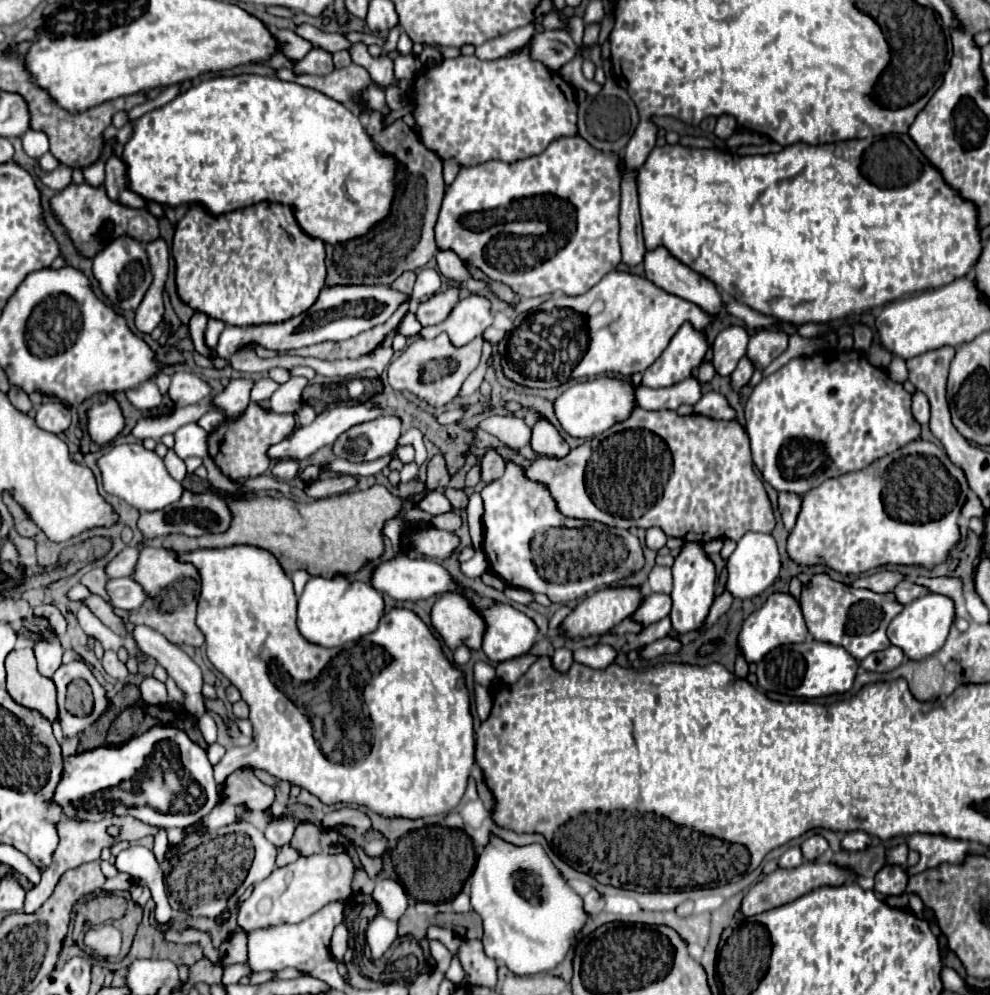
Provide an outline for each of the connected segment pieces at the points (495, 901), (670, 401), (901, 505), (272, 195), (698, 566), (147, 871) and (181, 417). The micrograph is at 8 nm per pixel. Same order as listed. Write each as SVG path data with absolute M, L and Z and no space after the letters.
M491 836L469 884L471 906L483 920L485 954L503 962L517 976L553 970L574 948L577 932L587 920L583 900L561 878L539 844L519 848Z
M695 376L669 388L637 388L637 406L643 410L677 410L681 404L694 406L701 398L701 384Z
M913 440L909 444L905 444L903 448L891 452L889 456L883 456L881 460L875 460L873 464L865 466L863 470L857 470L857 472L847 472L847 474L841 474L837 478L829 478L825 480L821 486L817 488L811 488L809 492L801 494L801 512L797 514L797 524L793 526L793 530L789 530L789 536L787 536L787 554L789 558L799 564L799 566L827 566L839 574L861 574L861 572L867 572L867 570L873 570L873 568L879 568L879 566L885 566L885 564L895 564L895 566L923 566L923 568L935 568L937 564L945 562L951 554L951 550L961 542L961 530L959 530L959 514L961 514L961 508L965 504L965 500L969 500L969 496L973 496L973 490L969 488L967 480L965 480L965 474L961 472L961 468L957 468L949 458L947 458L947 452L943 448L939 448L937 444L929 442L929 440Z
M257 74L215 76L215 78L199 82L197 86L191 86L189 90L179 94L169 104L143 114L141 118L133 120L131 126L133 126L131 140L125 142L123 156L121 156L121 160L125 160L125 172L129 172L129 190L133 190L141 198L157 202L157 204L167 204L171 208L179 208L183 204L199 204L209 214L219 216L225 212L233 212L237 208L245 208L249 204L257 204L261 200L277 202L277 204L285 204L285 206L293 208L293 214L305 234L319 238L323 242L329 242L329 244L339 244L339 242L367 234L391 210L391 200L393 200L393 190L395 190L393 182L395 182L395 170L397 170L399 162L373 148L373 142L367 136L361 120L349 108L345 108L341 102L337 102L313 88L299 86L297 82L283 82L279 78L257 76Z
M685 542L681 554L675 558L673 564L673 592L671 592L671 600L673 600L673 608L671 608L671 624L673 630L679 634L685 632L693 632L699 630L709 614L709 608L713 604L713 590L715 590L715 566L713 562L707 558L705 550L701 544L695 542Z
M131 846L129 850L123 850L117 854L117 870L125 872L129 876L133 876L135 880L147 882L151 894L153 894L153 902L155 902L155 922L157 924L169 924L173 920L173 912L171 906L167 902L167 894L165 894L165 882L163 882L163 870L157 866L157 860L153 856L151 850L147 850L145 846Z
M209 398L193 404L193 406L185 406L185 408L175 408L175 412L165 414L165 416L155 416L155 418L141 418L137 422L137 426L133 428L133 436L135 438L153 438L153 440L161 440L161 436L165 434L173 434L177 428L189 424L189 422L197 422L205 412L209 410L217 410Z

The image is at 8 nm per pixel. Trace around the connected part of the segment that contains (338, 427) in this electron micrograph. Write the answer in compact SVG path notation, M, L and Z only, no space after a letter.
M339 404L339 406L335 406L335 408L329 408L329 410L321 412L309 426L301 426L301 428L297 428L291 436L287 436L285 440L281 440L281 442L269 446L269 448L267 448L267 456L269 456L271 460L283 460L283 458L287 458L287 460L289 460L289 458L291 458L291 460L303 460L303 458L311 456L313 452L317 452L321 446L333 444L335 438L337 438L339 434L343 434L345 430L349 430L351 426L361 424L361 422L367 422L367 420L373 420L373 418L377 418L379 414L381 414L381 410L379 410L379 408L373 408L371 404L355 404L355 406L351 406L351 404Z

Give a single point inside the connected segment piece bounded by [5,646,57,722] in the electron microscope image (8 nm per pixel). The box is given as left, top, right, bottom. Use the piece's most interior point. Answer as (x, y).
(26, 686)

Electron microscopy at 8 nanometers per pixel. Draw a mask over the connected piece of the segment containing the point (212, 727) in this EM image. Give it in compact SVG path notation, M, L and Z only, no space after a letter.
M205 713L198 721L197 726L201 731L205 741L210 745L217 740L217 726L210 714Z

